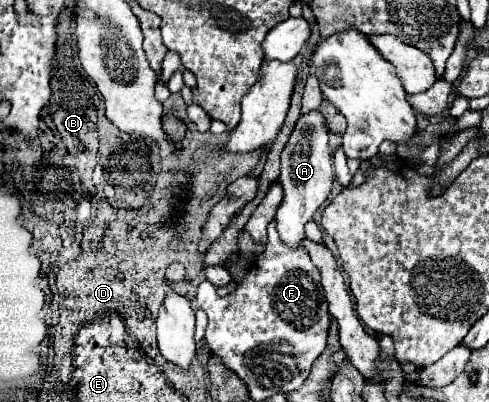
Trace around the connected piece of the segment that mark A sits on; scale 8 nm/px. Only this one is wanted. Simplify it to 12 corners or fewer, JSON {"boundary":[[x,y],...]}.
{"boundary":[[321,110],[301,114],[281,154],[281,240],[303,226],[335,180]]}

